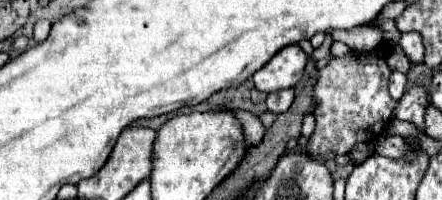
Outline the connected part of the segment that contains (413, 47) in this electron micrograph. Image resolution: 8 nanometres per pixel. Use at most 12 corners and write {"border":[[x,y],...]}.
{"border":[[402,33],[398,45],[412,63],[424,59],[422,35]]}

